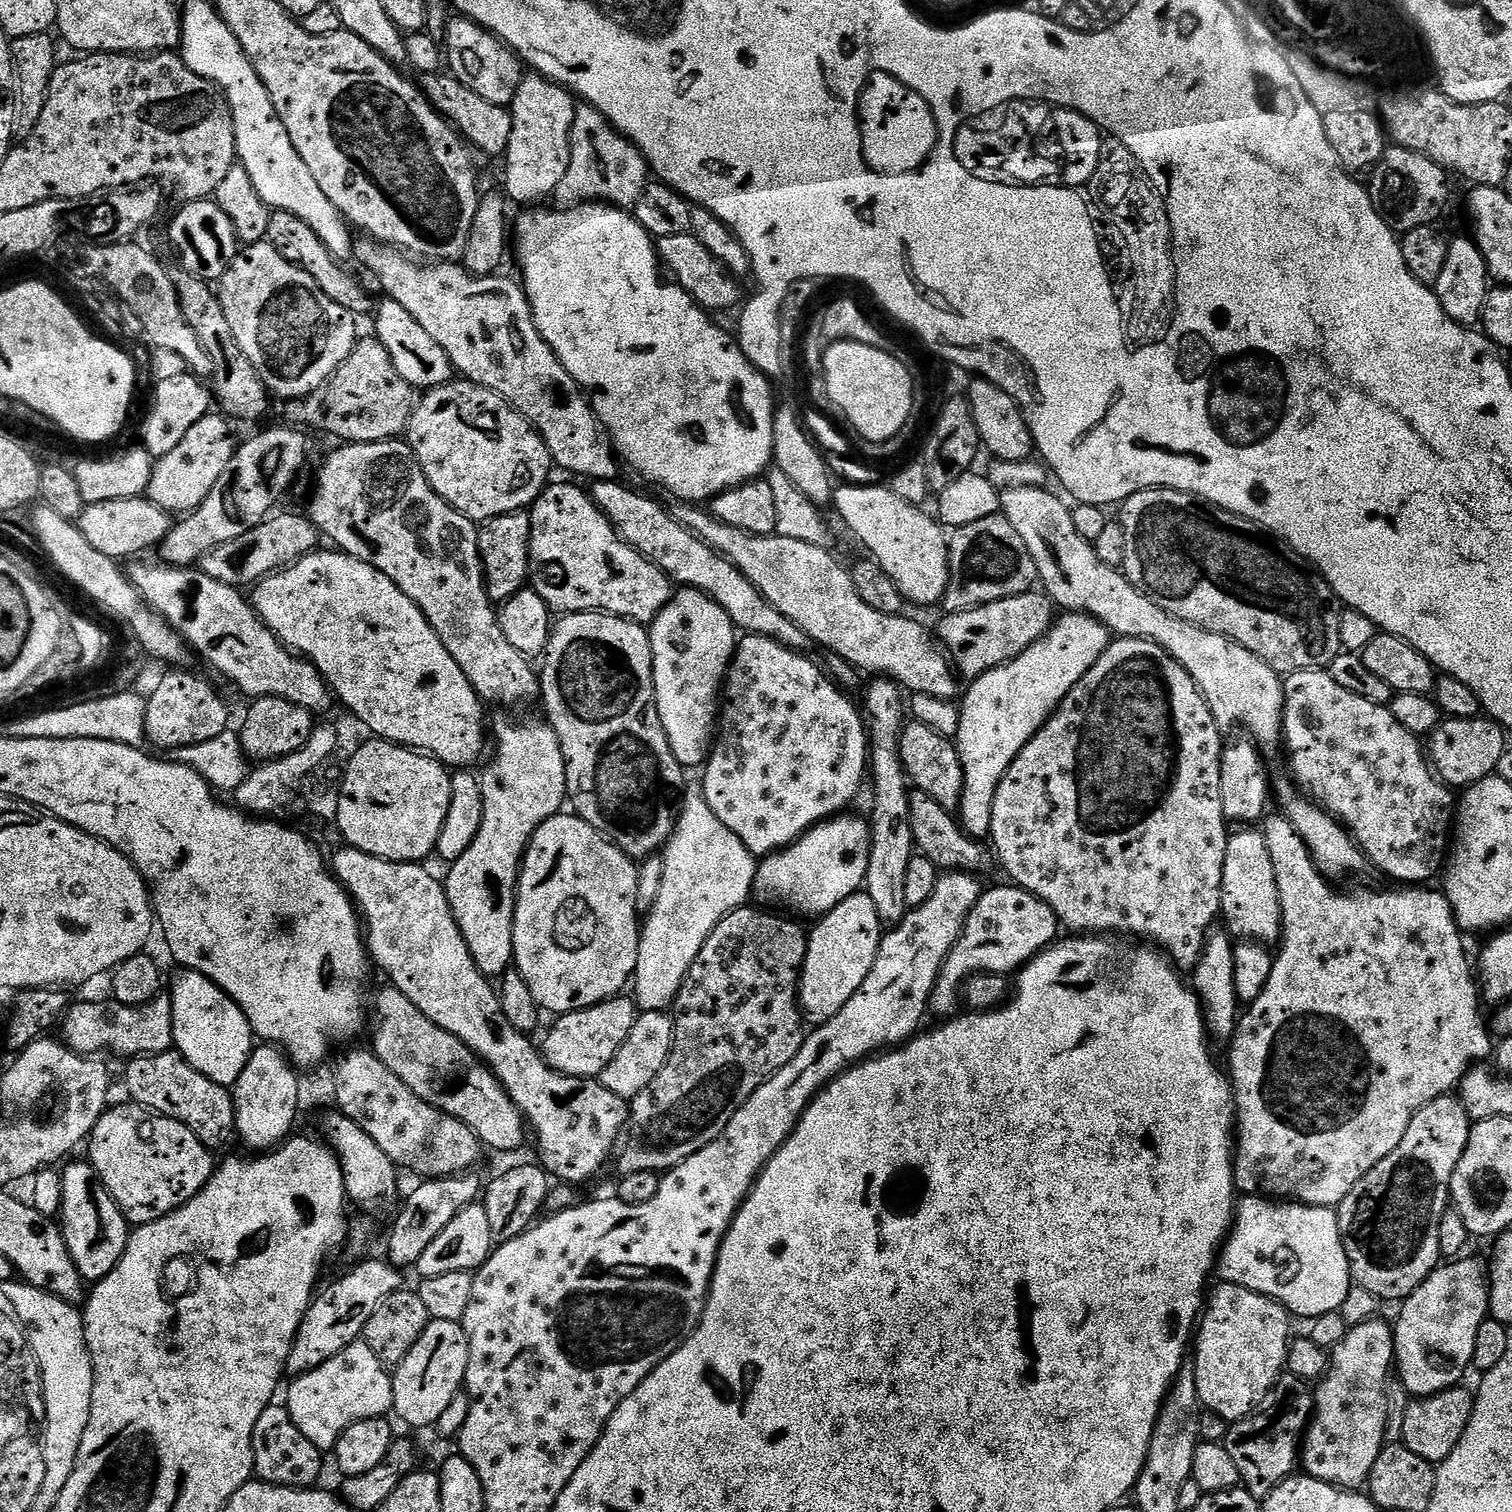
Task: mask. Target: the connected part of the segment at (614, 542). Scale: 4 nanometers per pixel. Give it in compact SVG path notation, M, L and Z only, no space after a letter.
M549 483L548 487L540 493L540 497L537 498L535 504L532 505L530 515L532 518L532 529L530 530L530 562L532 563L531 571L534 573L530 580L530 587L544 599L546 606L553 613L608 612L611 616L620 616L624 620L633 620L635 624L648 626L651 625L660 611L668 604L669 600L672 599L674 585L666 573L658 566L651 564L641 552L634 550L623 540L619 532L617 532L616 527L608 521L608 515L592 501L591 495L589 495L585 489L583 492L576 484Z

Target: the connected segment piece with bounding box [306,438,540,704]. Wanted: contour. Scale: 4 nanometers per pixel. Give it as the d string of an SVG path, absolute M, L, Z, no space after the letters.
M403 439L383 440L369 444L345 443L340 447L344 448L330 453L325 458L324 465L321 466L320 473L316 476L316 489L312 492L312 501L309 502L308 509L306 509L307 515L315 528L320 531L321 537L328 539L329 536L336 543L333 545L339 551L345 552L347 556L358 558L362 562L374 566L374 570L386 574L386 578L390 578L390 582L394 582L398 586L398 590L402 590L402 594L406 594L406 598L410 598L410 602L414 602L414 606L418 606L418 610L422 610L422 614L428 619L430 626L438 634L438 638L442 638L442 646L446 646L446 650L450 650L450 658L454 658L454 662L458 662L458 666L462 666L462 674L466 674L470 686L474 686L481 701L493 700L496 704L524 704L527 700L537 699L540 696L540 677L537 669L535 667L532 669L528 665L531 663L526 657L518 650L514 650L514 646L510 646L510 642L506 642L506 634L502 634L497 609L494 607L494 602L488 597L488 591L484 585L484 567L480 561L480 533L477 521L466 518L458 510L454 510L454 506L446 503L428 485L428 479L422 466L416 461L416 456L412 453L410 445Z

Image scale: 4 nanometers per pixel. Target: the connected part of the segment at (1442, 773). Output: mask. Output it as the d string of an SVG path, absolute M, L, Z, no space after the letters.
M1491 718L1445 719L1432 731L1426 752L1435 775L1456 790L1463 790L1493 775L1504 760L1505 729Z

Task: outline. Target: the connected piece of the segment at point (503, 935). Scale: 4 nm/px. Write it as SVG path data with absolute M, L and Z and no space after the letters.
M500 716L491 721L490 732L496 735L496 753L488 764L488 769L479 773L482 790L482 826L470 842L470 846L455 857L448 877L442 883L450 910L466 938L466 946L483 976L499 978L509 971L514 957L514 914L516 913L516 885L520 881L520 865L532 836L550 818L561 815L568 800L566 786L566 762L562 758L562 746L549 726L547 719L536 716Z

